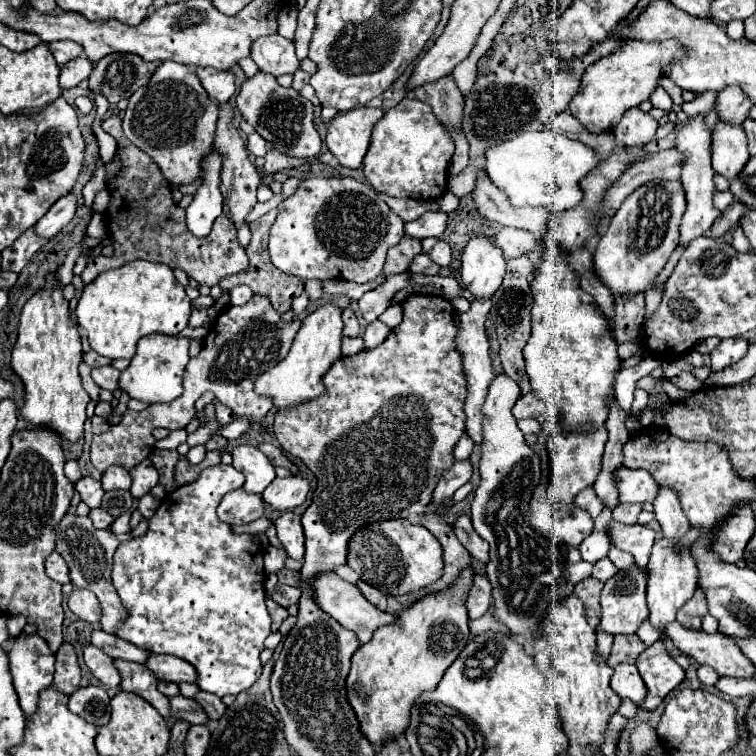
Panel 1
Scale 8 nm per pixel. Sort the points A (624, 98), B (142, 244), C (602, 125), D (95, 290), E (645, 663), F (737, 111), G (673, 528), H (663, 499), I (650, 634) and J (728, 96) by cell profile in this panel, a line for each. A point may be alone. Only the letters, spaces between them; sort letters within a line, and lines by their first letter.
A C
B
D
E
F J
G H
I

